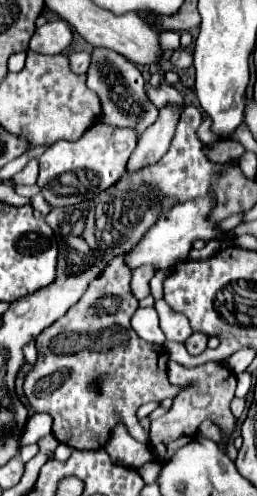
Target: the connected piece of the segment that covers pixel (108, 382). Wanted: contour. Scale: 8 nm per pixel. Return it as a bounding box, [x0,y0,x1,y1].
[24,255,180,449]

